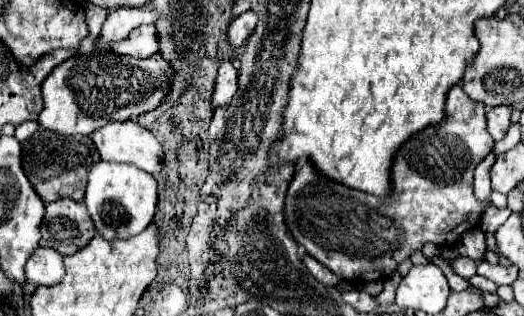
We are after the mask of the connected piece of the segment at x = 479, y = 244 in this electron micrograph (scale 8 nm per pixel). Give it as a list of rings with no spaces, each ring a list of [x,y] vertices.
[[[474,228],[474,230],[466,232],[466,234],[458,240],[456,248],[458,248],[458,252],[460,252],[462,256],[468,256],[468,258],[472,258],[472,260],[480,260],[482,254],[484,254],[484,250],[486,250],[484,232],[482,232],[480,228]]]

